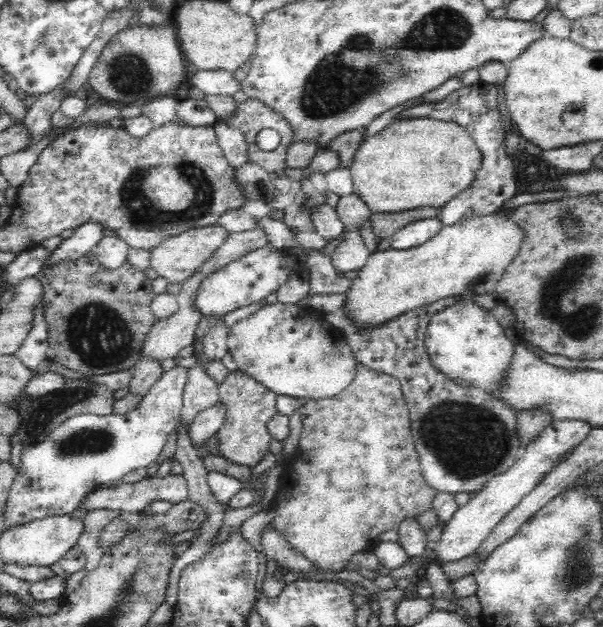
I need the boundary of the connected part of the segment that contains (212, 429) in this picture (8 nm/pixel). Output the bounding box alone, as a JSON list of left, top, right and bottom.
[188,406,224,448]

